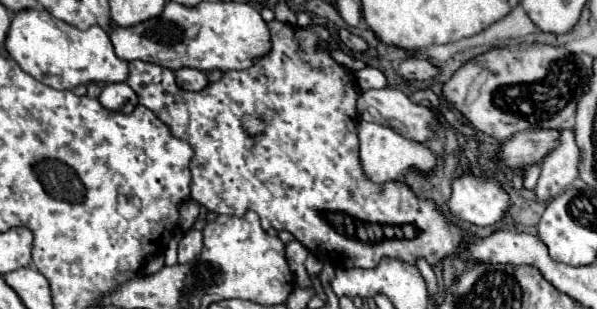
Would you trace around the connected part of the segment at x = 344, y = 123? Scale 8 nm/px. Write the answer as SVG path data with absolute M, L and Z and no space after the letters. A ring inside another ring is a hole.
M273 20L269 22L269 30L271 30L271 36L273 36L273 50L261 58L255 66L247 68L247 70L229 70L221 76L219 82L211 84L211 86L205 86L203 90L199 92L185 92L181 90L177 84L175 84L175 74L167 68L161 68L157 64L149 64L149 62L141 62L141 60L133 60L129 62L129 80L127 84L135 90L135 94L139 96L139 104L143 104L145 108L149 108L161 122L165 122L171 132L177 136L177 138L183 138L191 144L195 156L191 160L191 174L193 174L193 182L191 182L191 198L197 200L201 206L205 206L209 212L217 212L217 214L229 214L229 216L243 216L245 212L253 210L255 214L259 214L261 218L261 226L265 230L275 228L277 232L281 230L287 230L291 232L309 252L315 252L323 262L329 262L331 258L329 256L339 256L339 262L341 266L345 268L375 268L379 264L381 258L385 256L393 256L393 258L399 258L399 260L405 260L405 262L415 262L419 256L427 258L427 262L433 266L435 262L443 260L445 256L449 254L457 254L459 252L459 246L461 246L461 232L459 228L455 228L453 224L447 222L447 218L443 214L437 212L437 206L429 200L419 200L403 182L389 182L385 186L379 186L379 184L373 184L365 174L363 174L363 168L359 164L359 140L357 140L357 124L359 124L359 114L357 114L357 108L355 108L355 102L357 102L357 88L355 88L355 80L353 80L353 74L337 64L327 52L321 52L315 48L315 44L319 40L327 40L327 42L333 42L329 32L321 26L309 26L309 28L299 28L299 26L291 26L291 24L283 24L279 20ZM247 112L253 112L255 116L263 118L265 122L265 132L259 132L255 136L247 134L247 130L243 128L243 116Z

